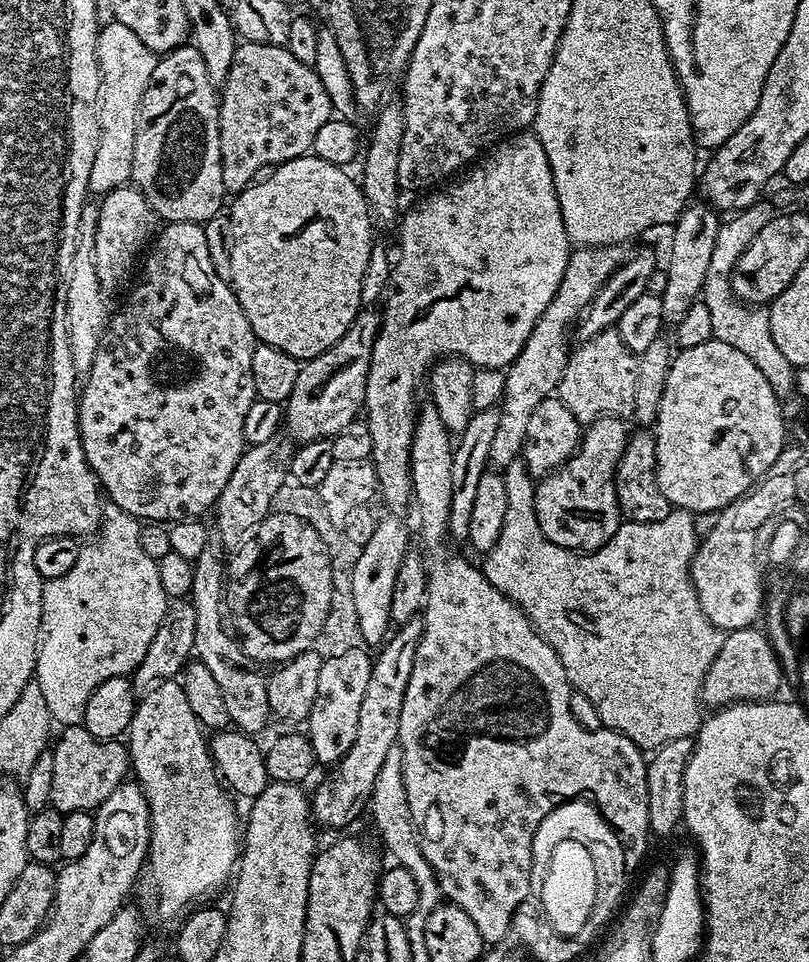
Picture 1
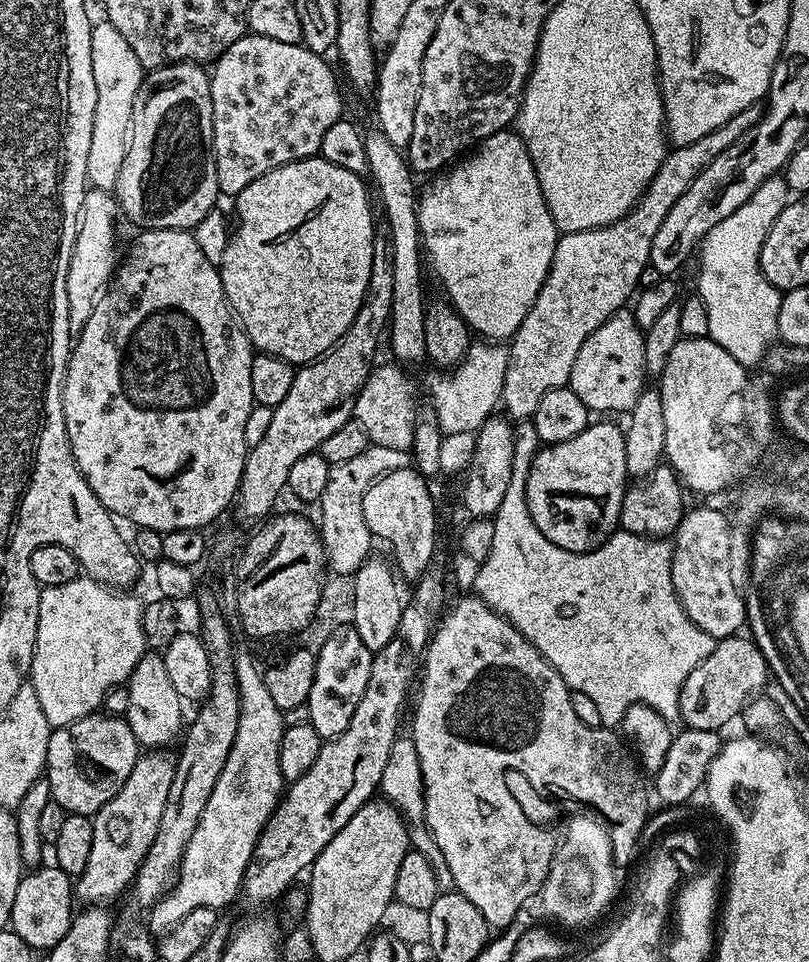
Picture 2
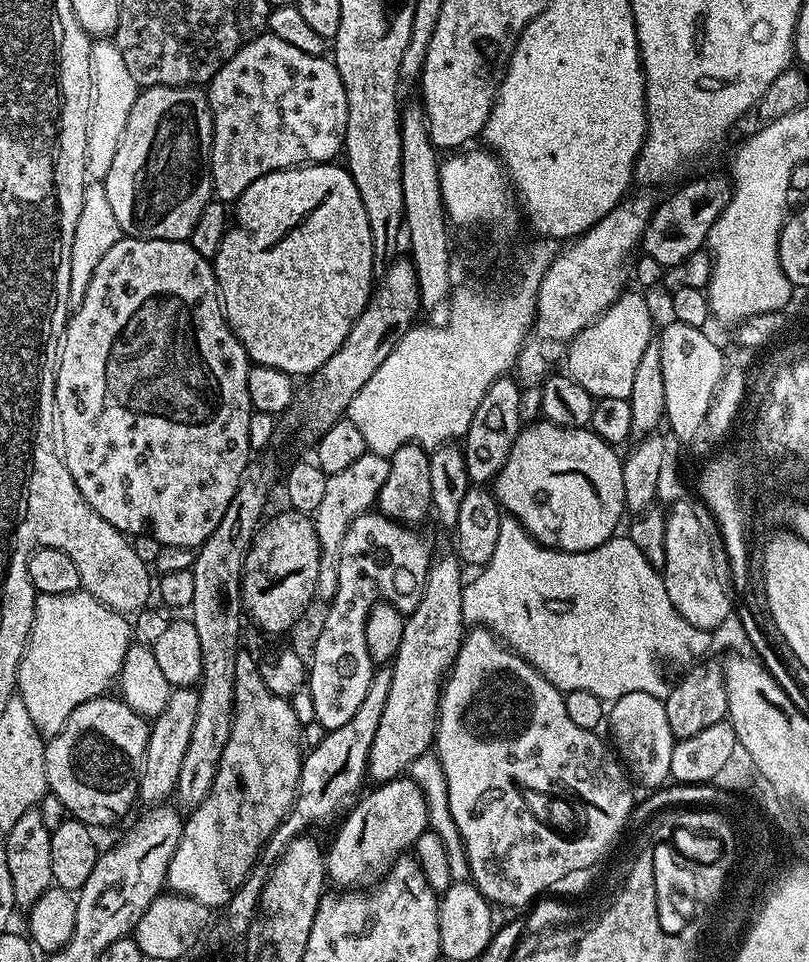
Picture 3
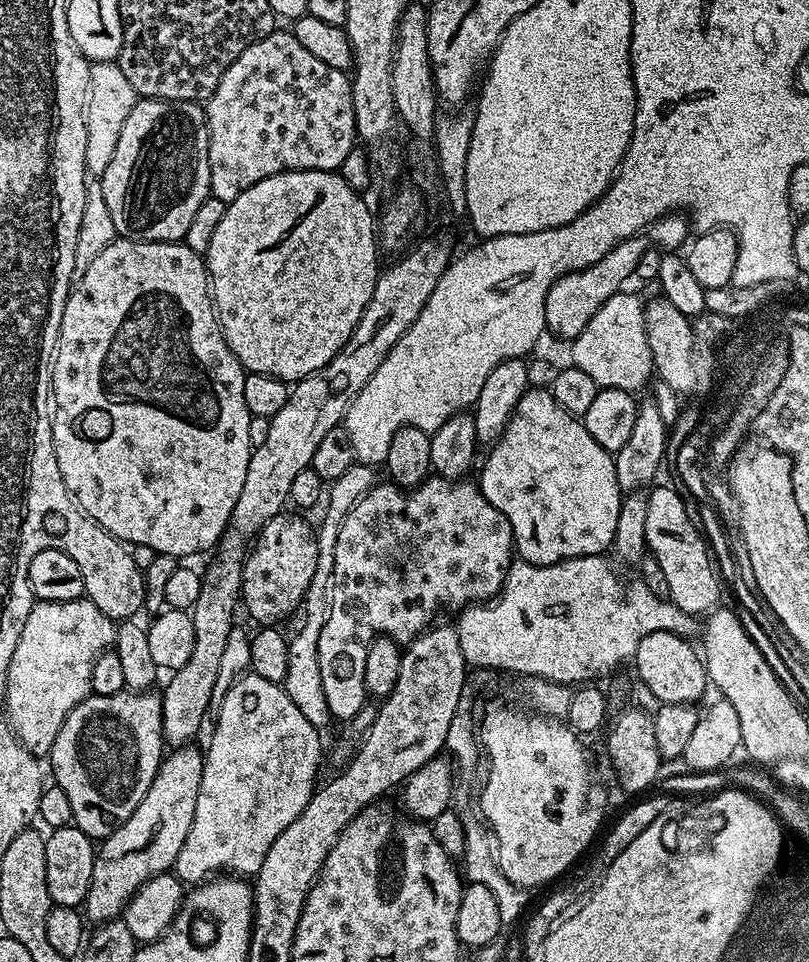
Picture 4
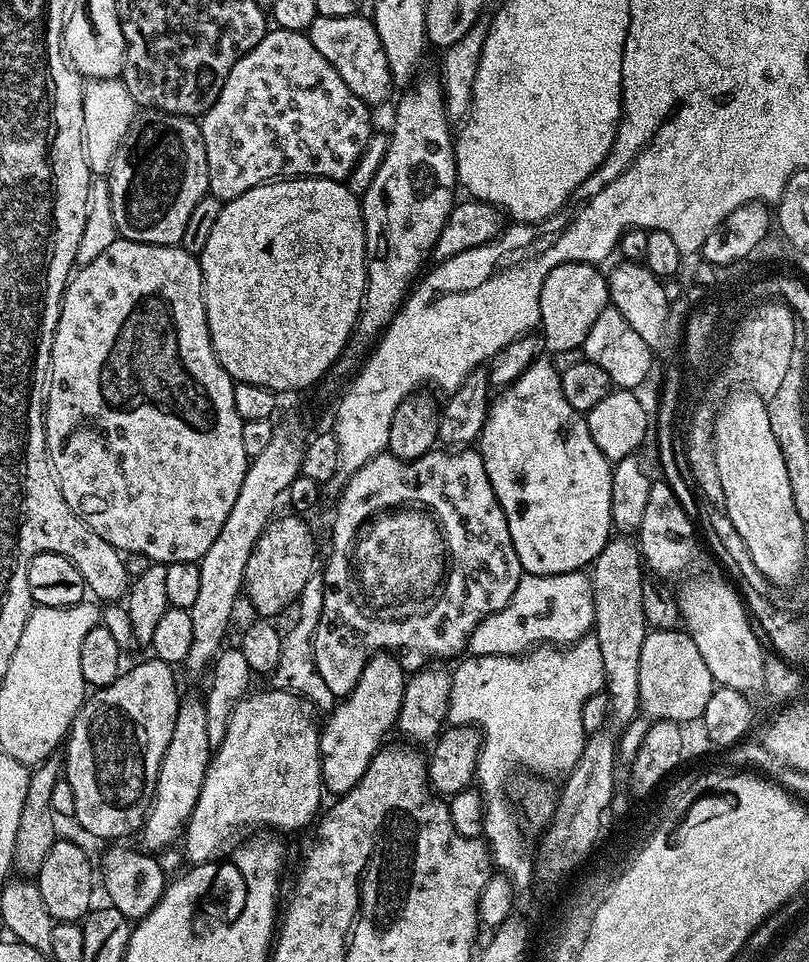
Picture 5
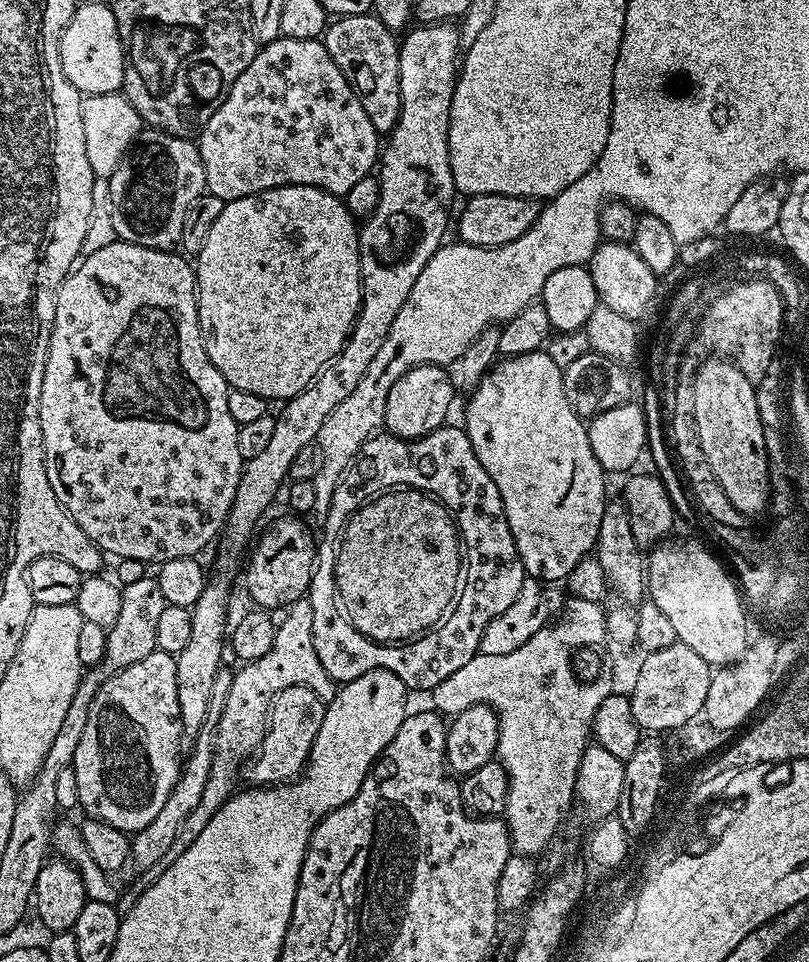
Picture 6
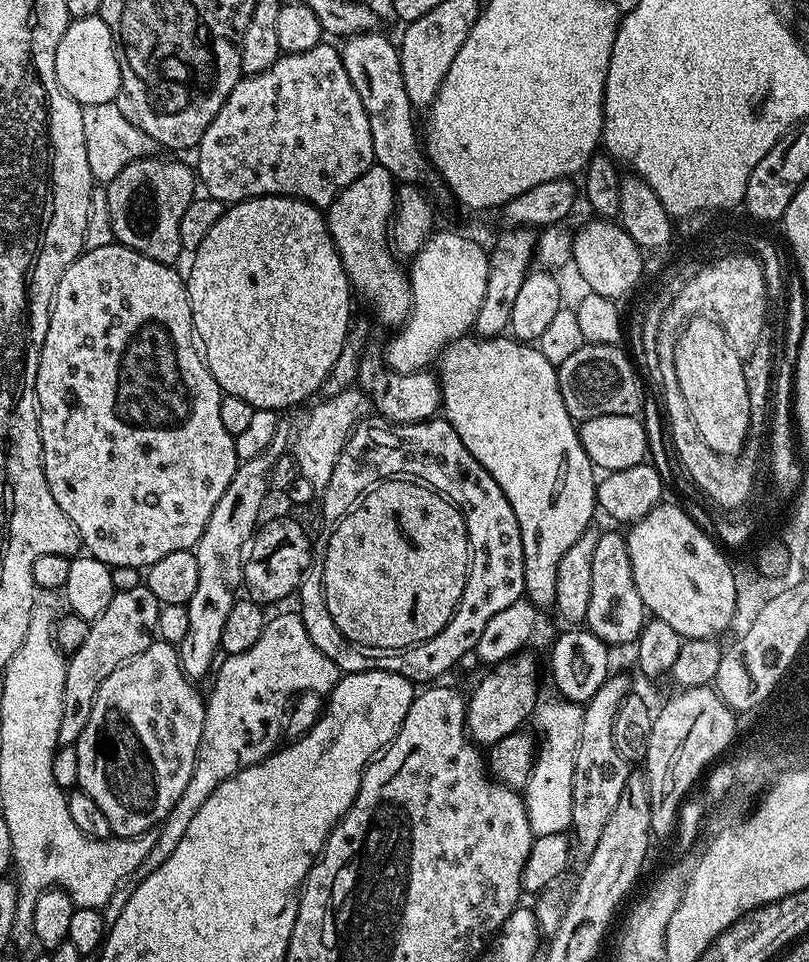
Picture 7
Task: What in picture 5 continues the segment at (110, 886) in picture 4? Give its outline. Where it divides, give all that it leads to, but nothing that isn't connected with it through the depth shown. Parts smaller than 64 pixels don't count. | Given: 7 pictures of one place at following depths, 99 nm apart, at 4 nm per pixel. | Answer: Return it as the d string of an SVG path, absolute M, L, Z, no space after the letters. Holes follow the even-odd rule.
M185 695L180 701L180 709L174 722L174 734L170 734L170 746L166 746L166 754L162 754L162 766L158 770L152 807L148 809L144 827L138 833L138 839L145 844L143 847L149 853L159 853L173 845L175 838L177 841L194 806L197 805L198 794L202 790L202 782L206 778L213 751L206 731L204 701L199 695Z

